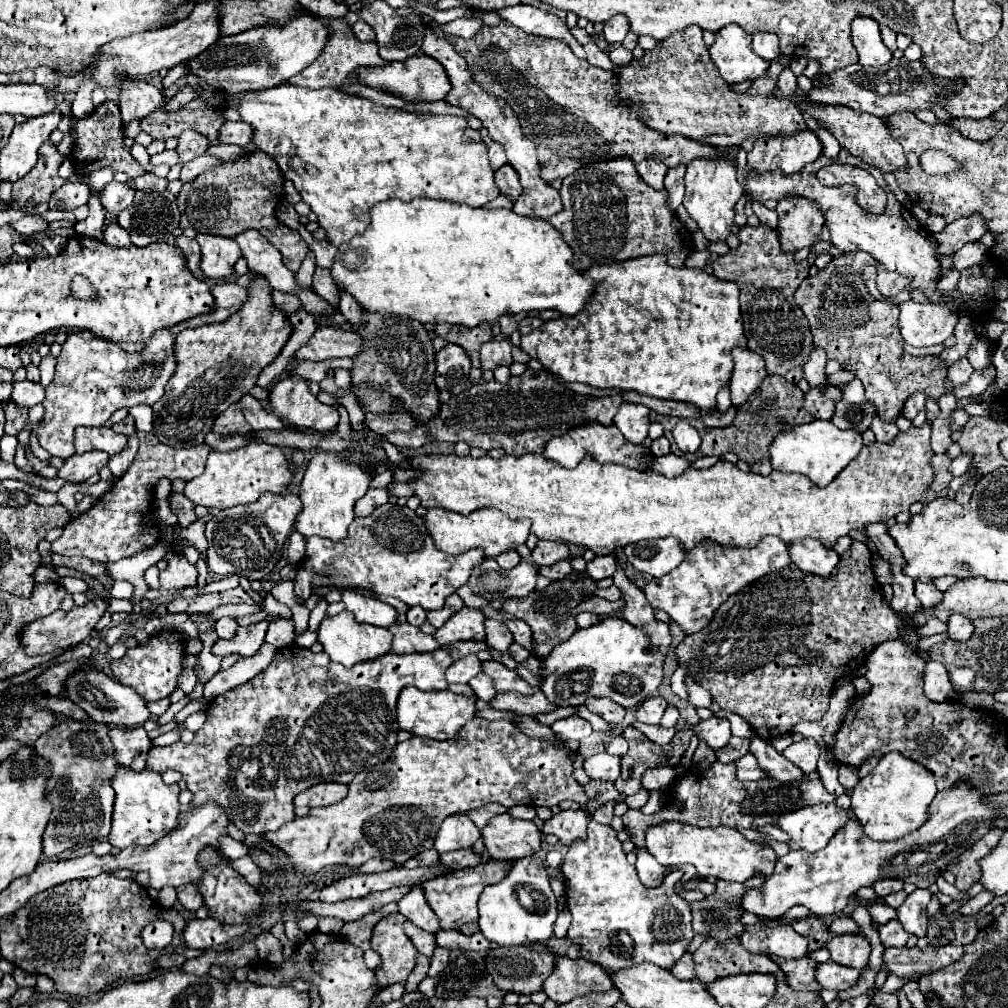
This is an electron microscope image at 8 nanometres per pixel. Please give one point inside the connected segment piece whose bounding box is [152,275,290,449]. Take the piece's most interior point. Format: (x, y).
(216, 364)

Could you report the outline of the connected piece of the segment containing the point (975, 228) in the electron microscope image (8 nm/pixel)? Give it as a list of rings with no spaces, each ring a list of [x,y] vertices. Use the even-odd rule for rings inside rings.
[[[976,215],[976,219],[956,219],[954,223],[946,225],[940,233],[934,235],[936,239],[936,257],[946,257],[956,253],[966,243],[978,241],[986,233],[984,219]]]

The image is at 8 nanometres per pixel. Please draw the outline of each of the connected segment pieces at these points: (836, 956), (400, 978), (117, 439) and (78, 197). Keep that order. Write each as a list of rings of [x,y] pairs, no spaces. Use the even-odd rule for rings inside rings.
[[[834,935],[826,949],[830,951],[830,959],[838,965],[864,969],[870,957],[870,943],[860,935]]]
[[[394,913],[380,919],[372,933],[372,949],[380,955],[380,965],[374,969],[376,987],[386,989],[392,983],[404,983],[416,963],[416,949],[402,929],[404,917]]]
[[[78,427],[76,429],[76,453],[88,451],[104,451],[108,455],[116,455],[126,449],[128,437],[114,433],[110,427]]]
[[[64,183],[50,199],[50,209],[74,211],[90,199],[90,187],[86,183]]]

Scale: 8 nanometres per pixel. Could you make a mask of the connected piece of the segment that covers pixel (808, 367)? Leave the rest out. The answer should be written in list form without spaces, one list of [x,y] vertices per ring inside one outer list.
[[[814,347],[814,351],[810,353],[810,359],[804,365],[804,379],[810,383],[810,387],[818,387],[820,391],[826,391],[828,387],[832,387],[832,383],[826,379],[826,353],[818,347]]]

